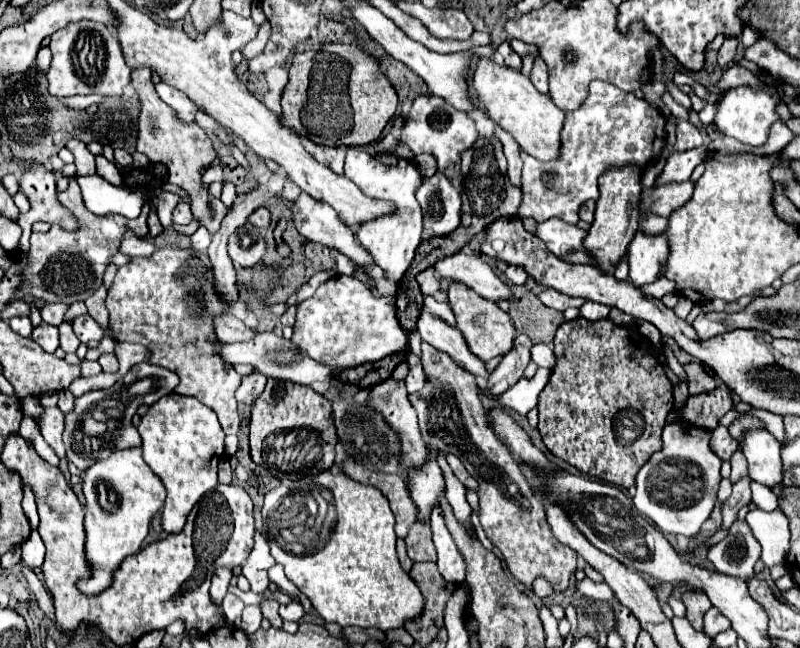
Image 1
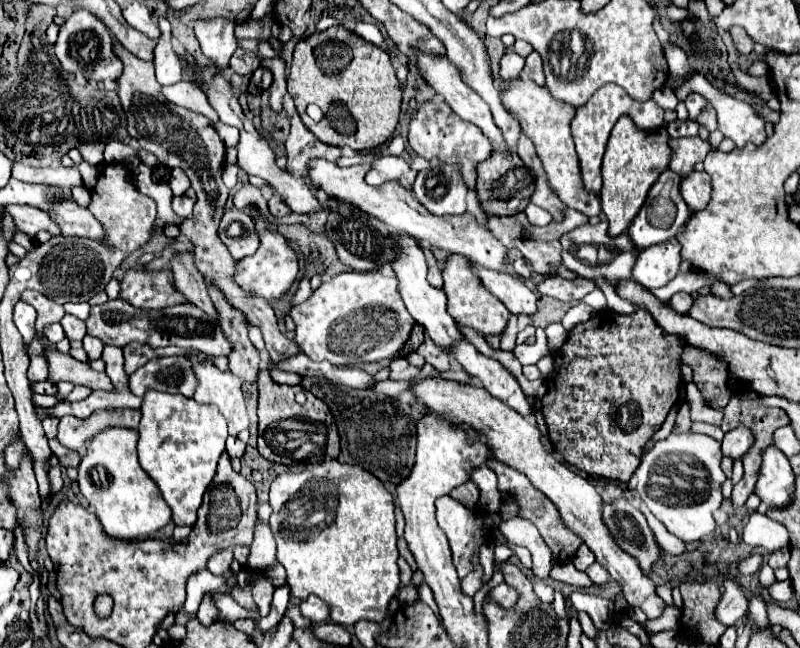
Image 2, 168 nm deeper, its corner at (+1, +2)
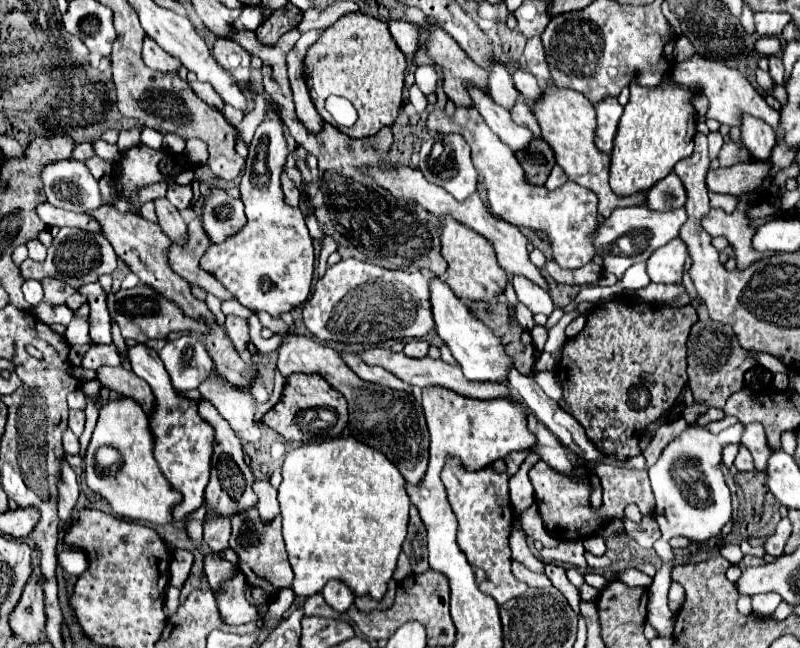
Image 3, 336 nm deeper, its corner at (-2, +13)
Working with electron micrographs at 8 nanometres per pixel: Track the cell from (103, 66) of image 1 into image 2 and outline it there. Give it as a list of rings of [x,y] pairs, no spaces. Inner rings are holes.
[[[84,9],[74,11],[66,19],[66,23],[60,27],[60,35],[58,35],[58,41],[54,47],[56,47],[56,57],[58,57],[60,65],[68,73],[82,71],[86,75],[86,79],[96,79],[96,81],[112,79],[114,81],[114,79],[118,79],[118,75],[122,71],[120,59],[112,53],[112,39],[110,39],[108,29],[90,11],[84,11]]]

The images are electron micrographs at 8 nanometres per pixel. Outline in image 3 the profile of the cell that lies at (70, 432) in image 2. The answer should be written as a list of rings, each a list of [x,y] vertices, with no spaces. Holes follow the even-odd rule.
[[[71,410],[69,412],[69,428],[73,430],[73,434],[81,436],[83,426],[85,426],[85,412],[83,410]]]

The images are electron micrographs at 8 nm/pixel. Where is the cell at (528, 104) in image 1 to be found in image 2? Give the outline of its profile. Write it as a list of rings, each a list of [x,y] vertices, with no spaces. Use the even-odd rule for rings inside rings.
[[[520,77],[516,81],[502,81],[502,85],[504,85],[504,91],[502,91],[504,107],[518,119],[522,131],[536,145],[538,157],[542,159],[542,165],[546,171],[548,185],[556,191],[560,201],[572,209],[586,213],[588,217],[600,215],[602,213],[600,197],[596,193],[588,193],[584,187],[584,181],[580,175],[580,161],[578,161],[578,155],[574,149],[572,131],[570,131],[570,123],[576,115],[576,107],[554,99],[546,87],[540,87],[524,77]]]

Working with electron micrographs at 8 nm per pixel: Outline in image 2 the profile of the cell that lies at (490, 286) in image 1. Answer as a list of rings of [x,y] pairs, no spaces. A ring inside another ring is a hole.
[[[474,265],[474,271],[478,273],[478,277],[482,279],[484,287],[488,287],[488,291],[492,291],[510,313],[518,315],[534,315],[536,313],[536,303],[538,297],[514,275],[510,273],[500,273],[500,271],[490,271],[484,267]]]

